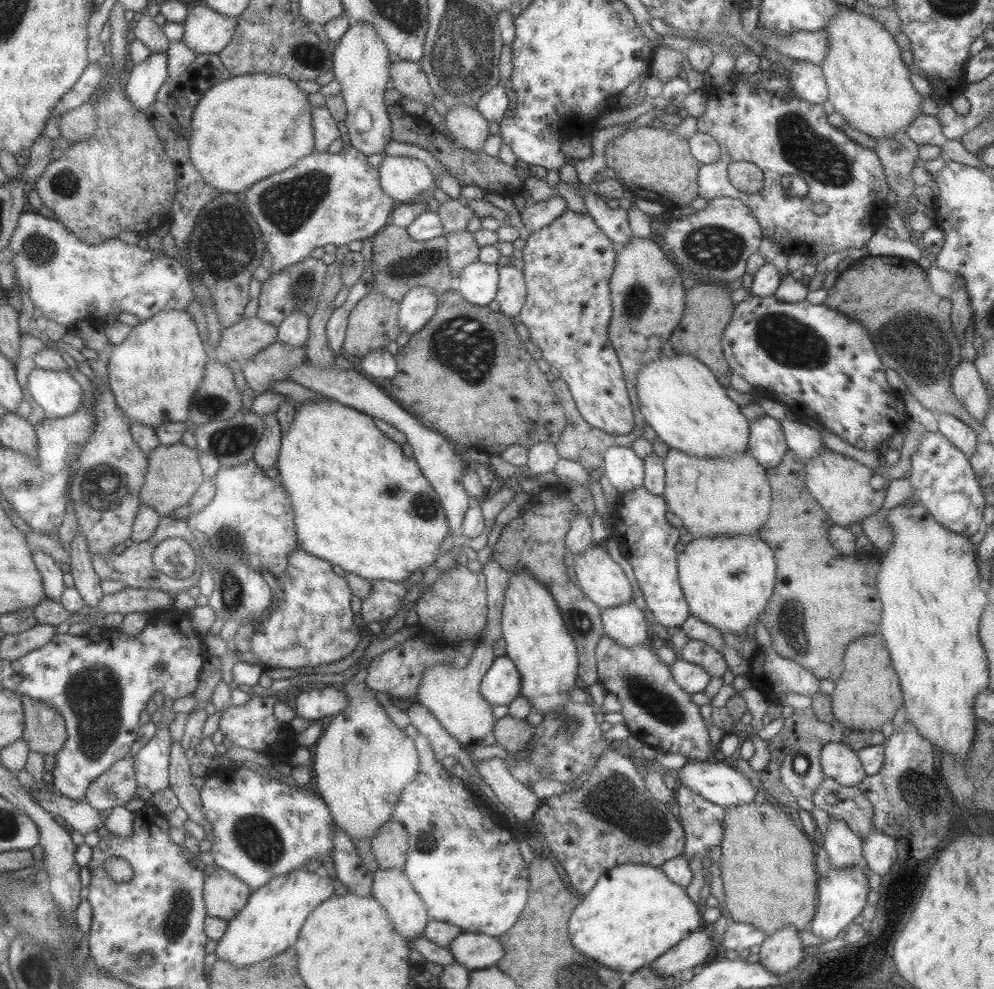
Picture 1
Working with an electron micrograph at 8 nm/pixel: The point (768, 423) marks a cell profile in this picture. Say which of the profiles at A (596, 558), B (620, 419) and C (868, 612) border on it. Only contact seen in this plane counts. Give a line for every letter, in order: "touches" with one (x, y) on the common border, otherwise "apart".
A: apart
B: apart
C: touches (779, 462)

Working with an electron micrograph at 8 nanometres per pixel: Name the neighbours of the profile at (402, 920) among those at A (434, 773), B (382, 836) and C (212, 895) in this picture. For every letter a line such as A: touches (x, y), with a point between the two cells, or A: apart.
A: touches (416, 893)
B: touches (390, 867)
C: apart

